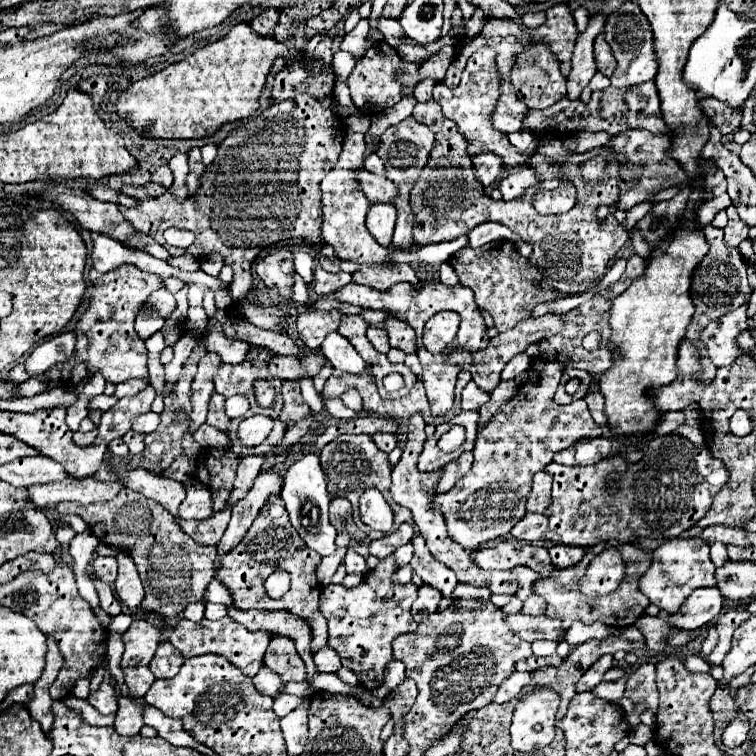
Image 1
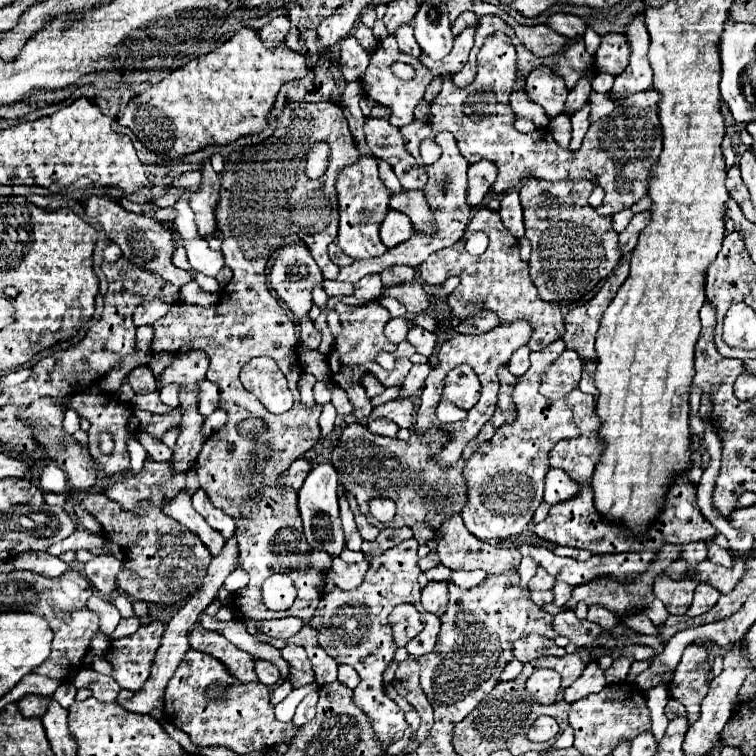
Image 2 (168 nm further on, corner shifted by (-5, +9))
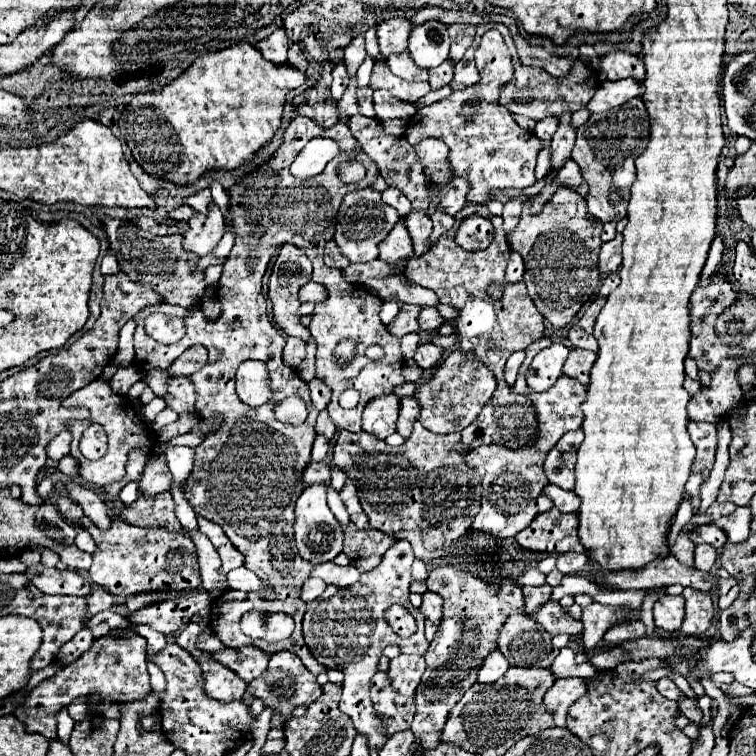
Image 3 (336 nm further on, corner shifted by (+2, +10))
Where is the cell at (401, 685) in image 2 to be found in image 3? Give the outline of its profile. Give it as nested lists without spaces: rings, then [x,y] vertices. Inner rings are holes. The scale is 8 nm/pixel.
[[[401,653],[389,663],[389,677],[393,677],[393,687],[407,697],[415,693],[423,671],[425,671],[425,659],[421,655]]]

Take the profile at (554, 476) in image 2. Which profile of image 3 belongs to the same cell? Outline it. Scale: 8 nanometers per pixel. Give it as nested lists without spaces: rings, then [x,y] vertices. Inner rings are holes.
[[[547,485],[543,491],[549,493],[549,497],[555,503],[555,509],[559,509],[561,513],[577,513],[579,497],[573,491],[563,491],[557,485]]]

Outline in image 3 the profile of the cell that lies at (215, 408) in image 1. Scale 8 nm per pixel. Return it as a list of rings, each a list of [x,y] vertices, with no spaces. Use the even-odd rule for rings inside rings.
[[[169,377],[167,393],[163,395],[163,399],[177,413],[193,413],[195,411],[193,383],[187,377]]]

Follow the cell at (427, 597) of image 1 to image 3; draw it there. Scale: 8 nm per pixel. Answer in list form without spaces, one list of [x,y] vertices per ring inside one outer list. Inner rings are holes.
[[[423,593],[423,605],[421,605],[421,613],[425,617],[425,637],[429,641],[433,641],[435,631],[441,623],[441,607],[443,607],[443,599],[437,593]]]

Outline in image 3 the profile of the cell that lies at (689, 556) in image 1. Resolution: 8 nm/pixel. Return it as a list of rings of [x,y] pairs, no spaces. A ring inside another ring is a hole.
[[[663,595],[653,607],[653,617],[655,617],[655,627],[657,629],[661,629],[665,633],[679,631],[681,623],[683,623],[683,617],[685,617],[683,597]]]

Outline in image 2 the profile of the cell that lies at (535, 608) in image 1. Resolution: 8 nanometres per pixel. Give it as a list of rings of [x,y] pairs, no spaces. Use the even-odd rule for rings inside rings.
[[[556,582],[556,586],[552,588],[552,594],[554,594],[554,604],[564,606],[568,602],[568,594],[572,594],[572,586],[566,582]]]

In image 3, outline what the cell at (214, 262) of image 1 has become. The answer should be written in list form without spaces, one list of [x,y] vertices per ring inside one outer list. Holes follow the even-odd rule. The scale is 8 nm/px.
[[[213,203],[207,215],[197,213],[189,221],[189,231],[185,233],[185,249],[189,249],[191,253],[195,253],[199,257],[205,257],[205,255],[213,253],[213,249],[217,247],[223,233],[225,233],[223,215],[221,215],[219,207]]]

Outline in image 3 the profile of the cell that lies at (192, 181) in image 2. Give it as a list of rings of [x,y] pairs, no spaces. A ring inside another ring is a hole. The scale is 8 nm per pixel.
[[[205,189],[205,191],[201,191],[201,193],[185,199],[185,203],[187,203],[189,207],[193,207],[195,211],[199,211],[199,213],[203,213],[203,215],[209,211],[211,201],[213,201],[213,199],[211,199],[211,191],[209,191],[209,189]]]

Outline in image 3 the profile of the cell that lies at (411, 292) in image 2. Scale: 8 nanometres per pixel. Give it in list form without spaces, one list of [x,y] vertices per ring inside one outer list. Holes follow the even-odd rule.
[[[423,307],[421,309],[421,315],[419,315],[419,325],[421,325],[421,331],[425,333],[431,333],[431,331],[437,331],[441,325],[445,325],[447,321],[439,315],[437,309],[433,307]]]

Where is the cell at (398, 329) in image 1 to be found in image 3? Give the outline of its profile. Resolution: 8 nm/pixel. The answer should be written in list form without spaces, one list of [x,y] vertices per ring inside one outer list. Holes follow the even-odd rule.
[[[433,343],[419,345],[419,349],[417,349],[417,353],[415,353],[415,361],[417,361],[417,365],[419,365],[423,371],[429,371],[429,369],[437,367],[439,361],[441,361],[441,357],[443,357],[443,349],[437,347],[437,345],[433,345]]]

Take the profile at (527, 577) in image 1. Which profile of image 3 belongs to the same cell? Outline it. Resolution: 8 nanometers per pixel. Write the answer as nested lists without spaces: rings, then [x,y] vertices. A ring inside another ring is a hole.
[[[543,585],[543,587],[523,587],[523,601],[525,601],[525,613],[537,613],[537,609],[541,605],[545,605],[551,597],[551,587]]]

